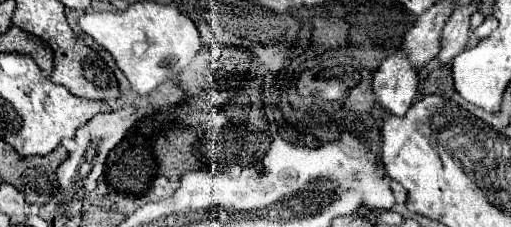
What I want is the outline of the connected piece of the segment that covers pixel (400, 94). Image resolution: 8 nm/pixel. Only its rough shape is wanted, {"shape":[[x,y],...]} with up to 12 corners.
{"shape":[[396,49],[374,71],[378,103],[404,115],[418,95],[418,69]]}

